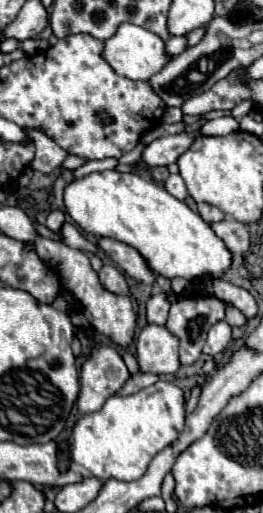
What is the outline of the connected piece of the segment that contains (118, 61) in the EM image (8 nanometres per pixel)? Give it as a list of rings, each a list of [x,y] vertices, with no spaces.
[[[132,23],[118,25],[114,37],[104,41],[102,57],[106,57],[106,63],[118,75],[128,77],[128,79],[140,79],[140,81],[150,79],[154,73],[158,73],[168,63],[168,55],[164,51],[164,41],[156,33],[150,33],[148,29],[132,25]]]

